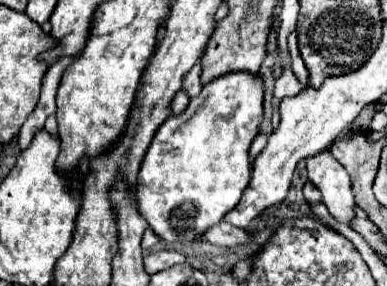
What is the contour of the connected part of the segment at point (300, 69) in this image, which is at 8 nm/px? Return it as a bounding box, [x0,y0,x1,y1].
[287,32,309,84]

